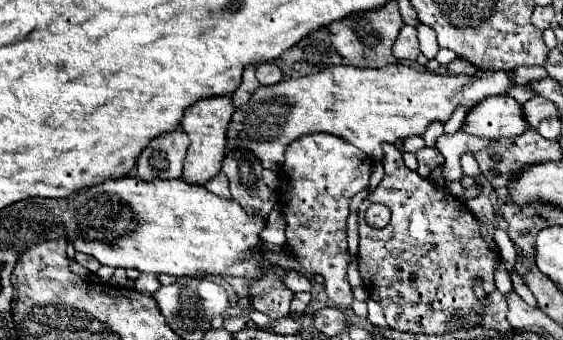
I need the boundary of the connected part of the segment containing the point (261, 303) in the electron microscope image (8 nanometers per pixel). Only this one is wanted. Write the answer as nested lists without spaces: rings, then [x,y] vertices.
[[[265,273],[259,281],[249,281],[251,305],[257,311],[265,313],[267,317],[281,317],[289,313],[293,291],[287,289],[279,277],[277,279],[269,279],[269,277],[277,277],[277,275]]]

